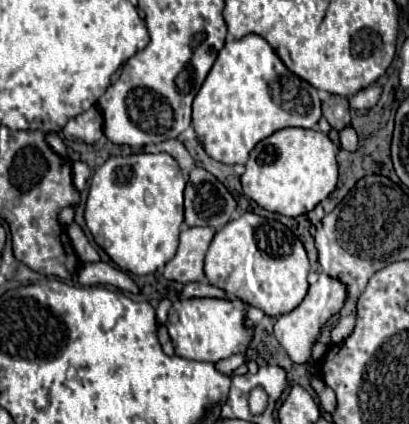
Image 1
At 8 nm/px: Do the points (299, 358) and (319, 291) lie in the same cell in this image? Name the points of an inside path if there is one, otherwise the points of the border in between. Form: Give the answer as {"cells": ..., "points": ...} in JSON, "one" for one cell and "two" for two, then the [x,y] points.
{"cells":"one","points":[[322,301]]}

